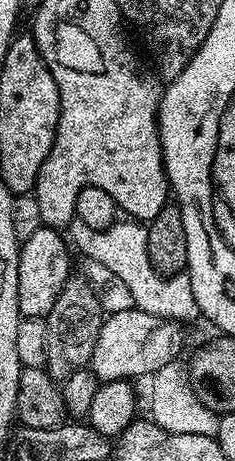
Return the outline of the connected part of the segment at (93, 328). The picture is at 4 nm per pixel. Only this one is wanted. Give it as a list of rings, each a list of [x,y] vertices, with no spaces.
[[[79,274],[69,275],[46,317],[46,362],[43,369],[50,379],[63,382],[70,378],[70,374],[91,365],[94,346],[105,319],[106,313],[92,284]]]

